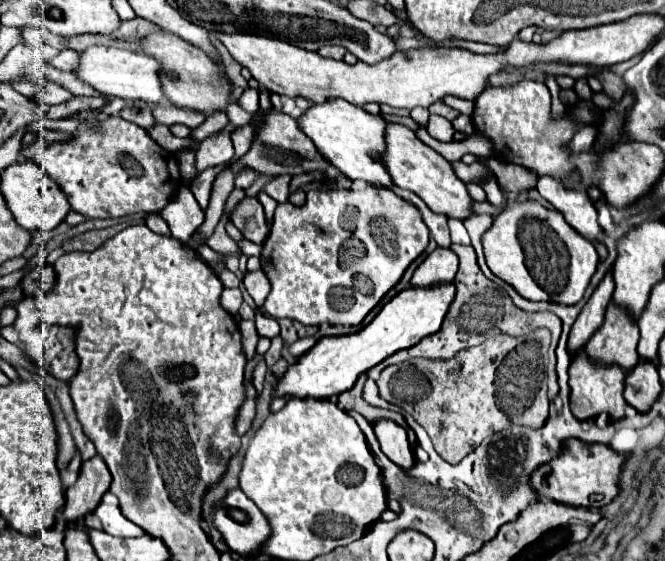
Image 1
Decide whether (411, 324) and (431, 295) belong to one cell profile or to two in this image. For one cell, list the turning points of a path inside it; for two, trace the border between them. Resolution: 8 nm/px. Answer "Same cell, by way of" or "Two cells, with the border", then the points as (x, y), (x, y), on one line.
Same cell, by way of (409, 317)

